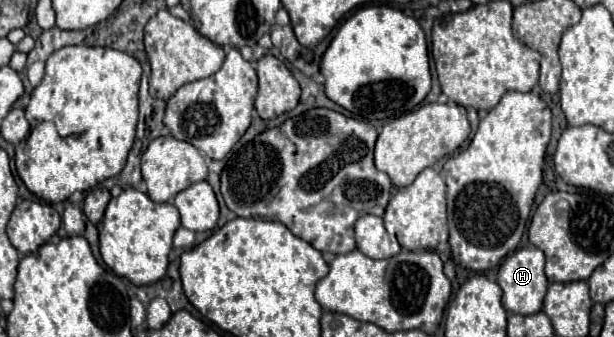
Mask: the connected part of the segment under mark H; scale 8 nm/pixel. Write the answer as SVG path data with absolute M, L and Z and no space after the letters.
M529 245L523 249L517 249L515 253L511 253L499 267L499 275L497 275L497 283L503 289L503 307L509 313L537 313L543 307L543 299L547 293L547 277L543 273L543 265L545 265L545 255Z

